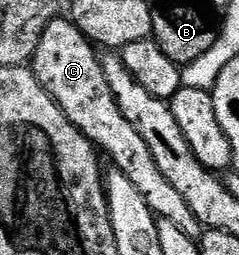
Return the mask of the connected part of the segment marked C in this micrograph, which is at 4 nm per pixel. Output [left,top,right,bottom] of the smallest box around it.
[33,19,203,237]

